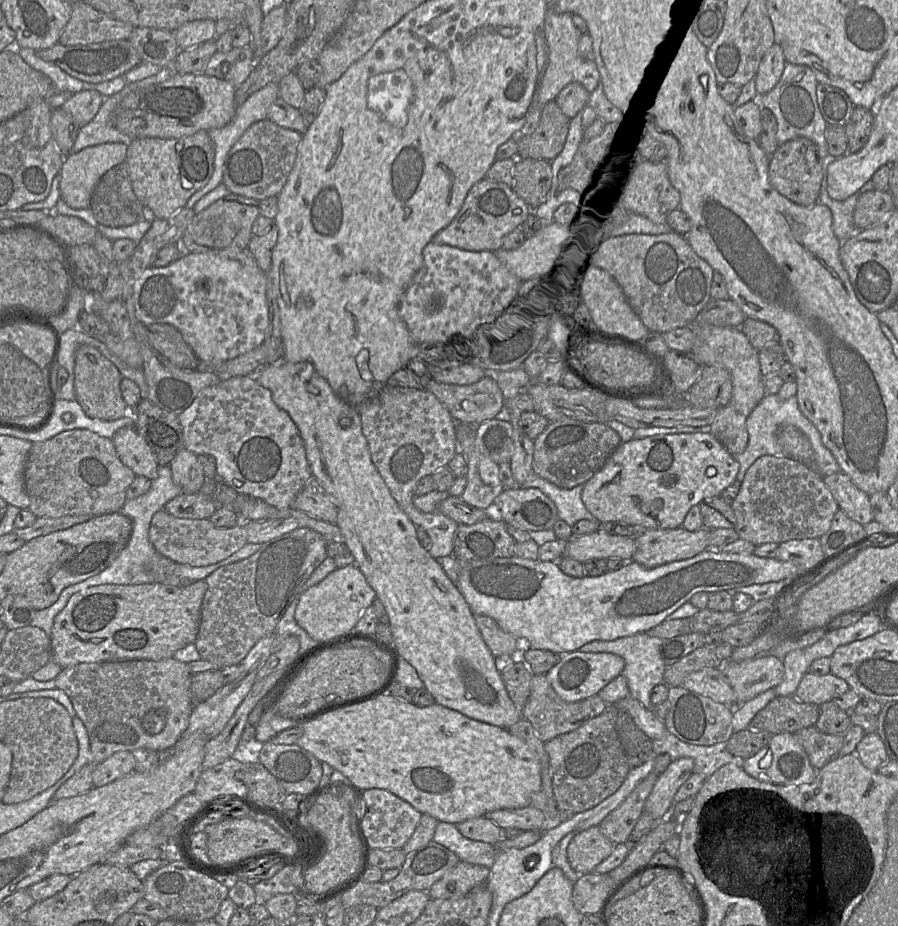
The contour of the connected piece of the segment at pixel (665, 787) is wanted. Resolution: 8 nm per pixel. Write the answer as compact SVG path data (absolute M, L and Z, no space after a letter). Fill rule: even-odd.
M689 757L672 760L658 779L647 798L644 810L655 821L666 818L671 812L674 797L681 785L694 772L694 760Z

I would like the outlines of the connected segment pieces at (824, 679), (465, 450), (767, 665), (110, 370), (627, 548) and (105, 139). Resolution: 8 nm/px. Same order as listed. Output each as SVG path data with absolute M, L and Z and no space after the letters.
M808 671L801 679L794 697L804 703L820 706L844 694L849 689L845 680L832 673L817 675Z
M456 422L455 426L457 453L462 453L468 464L467 487L461 498L466 504L489 512L504 488L498 464L482 454L476 445L478 426L462 422Z
M774 654L741 662L728 660L718 669L727 678L740 705L782 682L784 656Z
M81 345L75 353L74 389L75 399L83 411L91 418L113 421L129 412L120 390L123 376L117 367L98 349Z
M599 529L590 534L571 537L564 556L581 563L600 558L632 560L635 543L635 536L613 535Z
M162 67L155 75L143 80L127 83L118 93L105 97L103 103L94 118L78 131L77 138L71 149L71 153L79 152L87 147L105 143L125 143L129 145L132 138L119 132L111 122L111 116L121 100L134 89L147 87L169 79L172 68Z

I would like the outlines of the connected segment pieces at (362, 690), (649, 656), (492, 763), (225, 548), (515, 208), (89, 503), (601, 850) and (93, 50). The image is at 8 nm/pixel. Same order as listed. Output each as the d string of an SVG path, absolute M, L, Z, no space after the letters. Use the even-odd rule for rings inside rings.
M355 639L310 658L272 709L285 717L304 718L336 703L359 699L383 690L395 672L395 656L373 643Z
M644 632L611 641L598 640L589 642L580 647L579 651L584 653L612 653L622 657L625 661L622 675L627 680L630 695L641 702L648 710L654 712L655 705L651 702L651 692L655 686L664 682L664 673L666 671L666 665L660 654L662 642L663 640L660 638Z
M388 693L363 703L326 713L309 722L301 721L300 723L303 723L303 733L297 744L313 754L320 762L326 762L341 772L352 782L357 792L372 788L388 790L411 804L422 814L428 814L441 822L458 824L471 818L483 817L489 812L500 809L527 807L542 787L542 765L524 740L513 735L509 729L469 718L438 703L421 707Z
M165 509L157 511L152 518L150 541L157 552L172 561L194 567L216 564L239 551L247 543L242 521L231 528L219 528L210 519L178 518Z
M485 178L471 187L457 216L432 241L463 250L494 252L502 248L504 238L525 222L531 211L510 186Z
M87 429L63 431L51 439L33 443L24 470L29 510L37 517L47 518L118 512L135 477L117 456L112 439Z
M599 825L576 834L567 847L571 868L579 875L591 873L610 856L615 843L603 834Z
M111 40L87 45L66 46L57 43L49 48L36 50L37 55L63 71L84 82L99 83L123 76L142 60L129 40Z

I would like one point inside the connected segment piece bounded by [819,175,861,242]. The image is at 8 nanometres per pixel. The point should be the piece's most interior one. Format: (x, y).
(843, 226)

